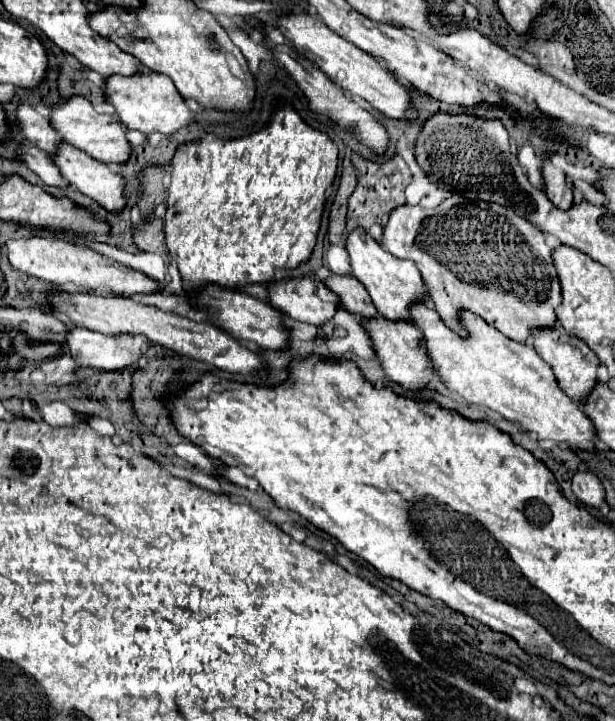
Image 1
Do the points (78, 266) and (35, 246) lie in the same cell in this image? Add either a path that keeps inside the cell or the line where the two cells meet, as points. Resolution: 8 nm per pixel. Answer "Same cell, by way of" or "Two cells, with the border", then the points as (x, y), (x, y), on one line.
Same cell, by way of (77, 269)

